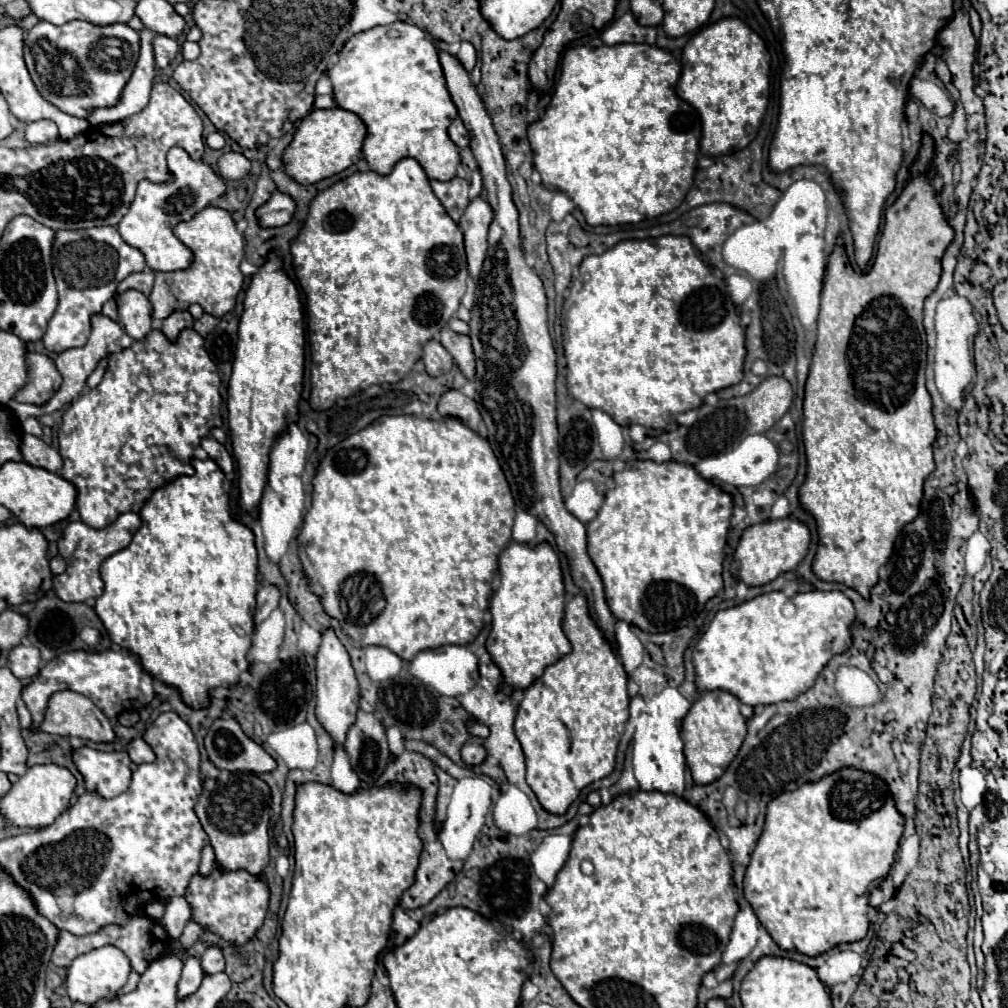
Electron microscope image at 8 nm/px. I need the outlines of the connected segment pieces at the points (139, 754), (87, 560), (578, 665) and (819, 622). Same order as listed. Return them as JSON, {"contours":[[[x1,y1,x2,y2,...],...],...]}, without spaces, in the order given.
{"contours":[[[132,738,126,746,126,752,134,764,144,764,144,762,154,762,156,754,152,746,144,738]],[[134,512,120,514,114,524,100,530,90,528,84,522,70,522,58,538,58,552,68,564,66,572,54,578,54,592,58,594,58,598,62,598,64,602,86,602,88,598,98,598,104,592,104,582,100,578,102,562,108,556,124,550,132,542,132,536,140,526,142,526,142,520]],[[584,594,566,604,564,630,572,652,548,666,526,690,516,712,514,732,526,754,526,782,544,810,564,814,580,790,614,770,616,748,628,722,628,678,616,648,606,640,588,610]],[[774,590,738,606,720,610,692,652,696,668,696,686,698,690,728,690,738,696,742,704,750,706,794,700,814,686,816,678,832,656,844,654,852,646,850,632,854,618,856,610,850,598,840,590,798,592,792,598,788,598,782,590]]]}

